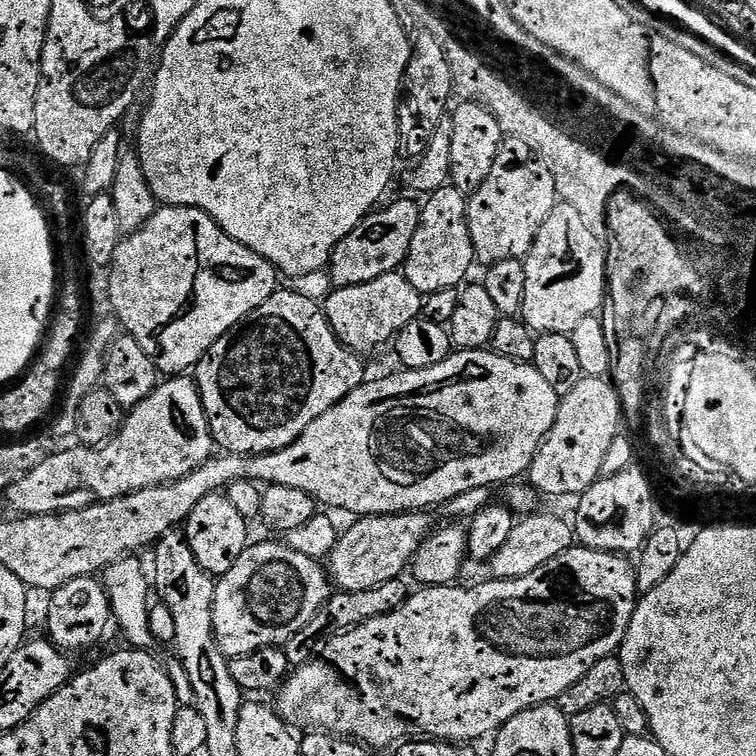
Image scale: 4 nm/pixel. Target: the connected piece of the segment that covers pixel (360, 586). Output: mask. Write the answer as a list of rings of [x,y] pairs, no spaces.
[[[427,515],[361,516],[352,522],[356,524],[346,530],[344,528],[326,560],[326,568],[335,587],[341,592],[361,592],[401,579],[412,563],[412,556],[419,550],[421,541],[429,535],[430,527],[424,516]]]

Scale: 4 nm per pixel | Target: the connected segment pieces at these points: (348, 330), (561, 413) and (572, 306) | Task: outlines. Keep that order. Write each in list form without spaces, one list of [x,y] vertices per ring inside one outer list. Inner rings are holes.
[[[399,271],[376,278],[362,286],[336,288],[328,293],[322,307],[336,336],[347,348],[364,354],[367,348],[376,348],[393,339],[406,325],[424,311],[425,297]]]
[[[585,376],[560,401],[554,426],[540,444],[526,476],[541,497],[579,497],[601,479],[606,454],[617,447],[616,435],[622,432],[620,396],[607,379]]]
[[[557,203],[550,218],[542,226],[531,252],[523,261],[526,274],[524,291],[524,310],[522,320],[533,333],[562,332],[571,334],[586,318],[596,316],[603,309],[608,292],[609,257],[604,257],[605,241],[594,236],[589,227],[585,227],[573,206]]]

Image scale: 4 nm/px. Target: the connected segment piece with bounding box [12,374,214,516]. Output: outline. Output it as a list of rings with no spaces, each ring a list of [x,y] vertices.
[[[180,374],[165,380],[168,381],[159,383],[142,403],[125,415],[123,424],[112,439],[99,446],[59,449],[28,473],[21,475],[12,488],[12,508],[16,511],[13,513],[20,514],[26,510],[30,516],[54,516],[57,512],[77,512],[101,501],[121,500],[143,488],[158,488],[161,484],[187,480],[192,473],[199,472],[202,465],[214,456],[212,436],[208,433],[210,417],[204,399],[199,394],[195,379],[191,377]]]

